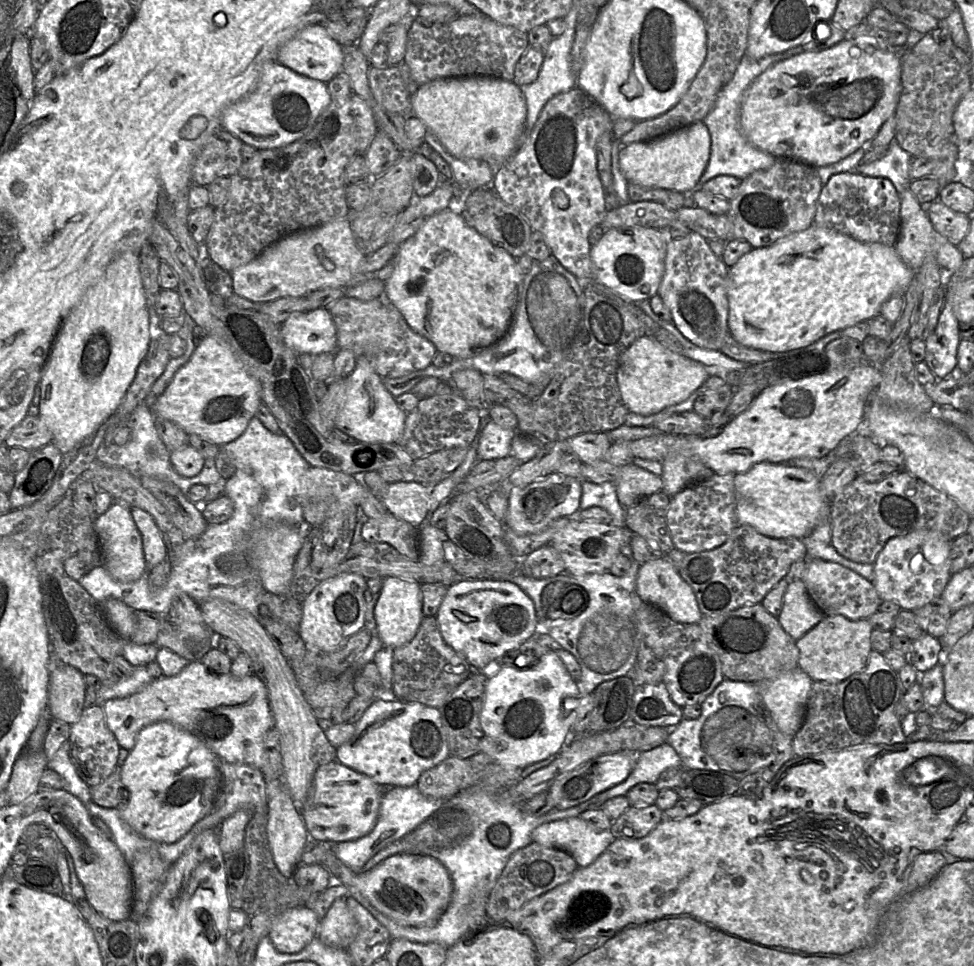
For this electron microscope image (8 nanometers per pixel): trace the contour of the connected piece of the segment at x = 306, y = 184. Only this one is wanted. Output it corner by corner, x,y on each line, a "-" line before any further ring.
340,72
328,82
328,90
330,103
310,132
279,148
256,149
253,156
245,159
237,172
229,176
228,196
221,206
214,208
214,220
204,242
211,260
224,270
231,272
247,264
285,235
347,217
350,208
345,197
344,172
351,158
358,154
350,110
353,91
349,77

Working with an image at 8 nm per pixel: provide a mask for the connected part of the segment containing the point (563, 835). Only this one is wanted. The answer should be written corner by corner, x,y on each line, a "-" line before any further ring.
579,816
538,826
532,840
548,848
569,853
579,868
591,865
615,840
612,833
590,827

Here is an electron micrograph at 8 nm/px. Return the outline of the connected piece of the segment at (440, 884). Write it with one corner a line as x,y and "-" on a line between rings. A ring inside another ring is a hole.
394,855
374,867
368,875
363,896
379,912
404,926
435,924
447,910
453,883
447,868
430,855

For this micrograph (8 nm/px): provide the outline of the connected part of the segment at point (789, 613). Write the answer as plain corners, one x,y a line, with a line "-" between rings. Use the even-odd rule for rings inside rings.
802,580
788,584
778,616
783,629
796,641
818,625
825,615
811,601

